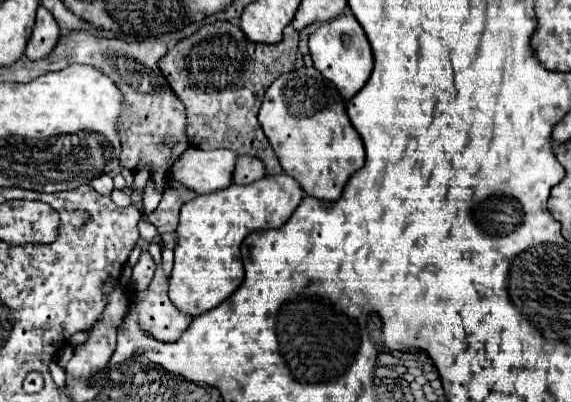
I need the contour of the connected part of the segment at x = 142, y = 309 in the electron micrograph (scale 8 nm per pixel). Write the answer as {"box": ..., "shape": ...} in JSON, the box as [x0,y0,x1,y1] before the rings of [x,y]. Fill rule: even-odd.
{"box":[135,241,193,343],"shape":[[[157,241],[149,243],[149,253],[157,263],[157,271],[151,285],[145,291],[137,293],[135,311],[139,315],[141,329],[145,329],[157,341],[171,343],[177,341],[187,331],[193,319],[177,311],[169,301],[167,277],[161,271],[161,247]]]}

